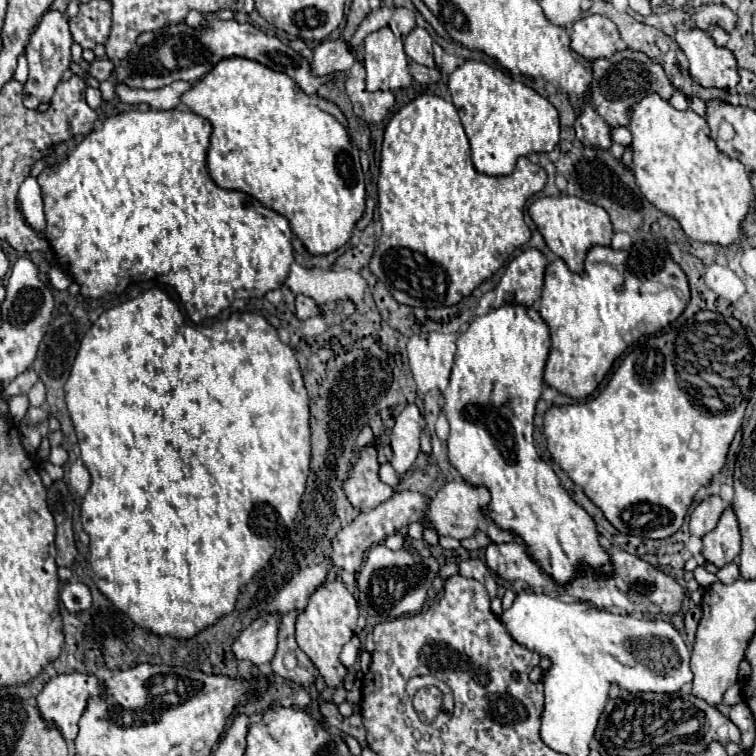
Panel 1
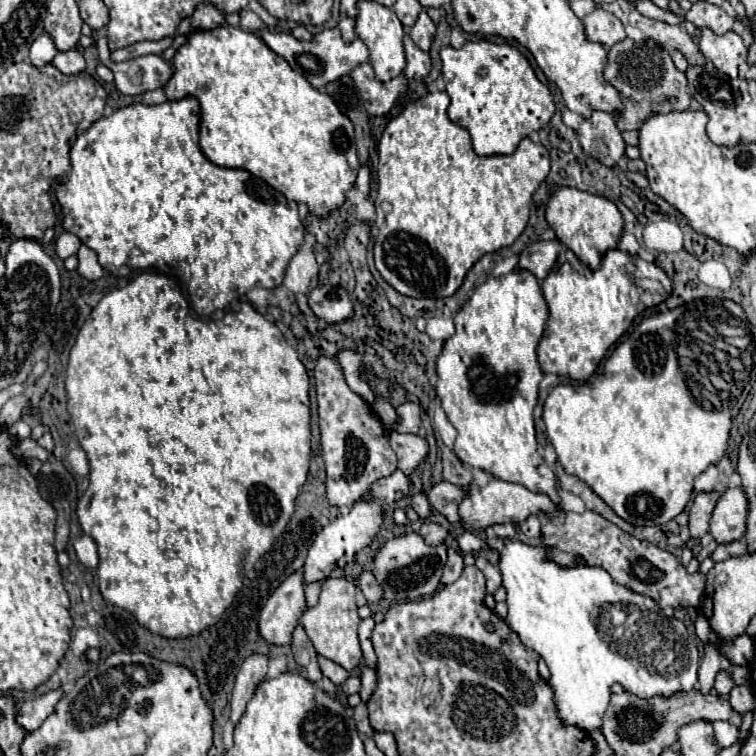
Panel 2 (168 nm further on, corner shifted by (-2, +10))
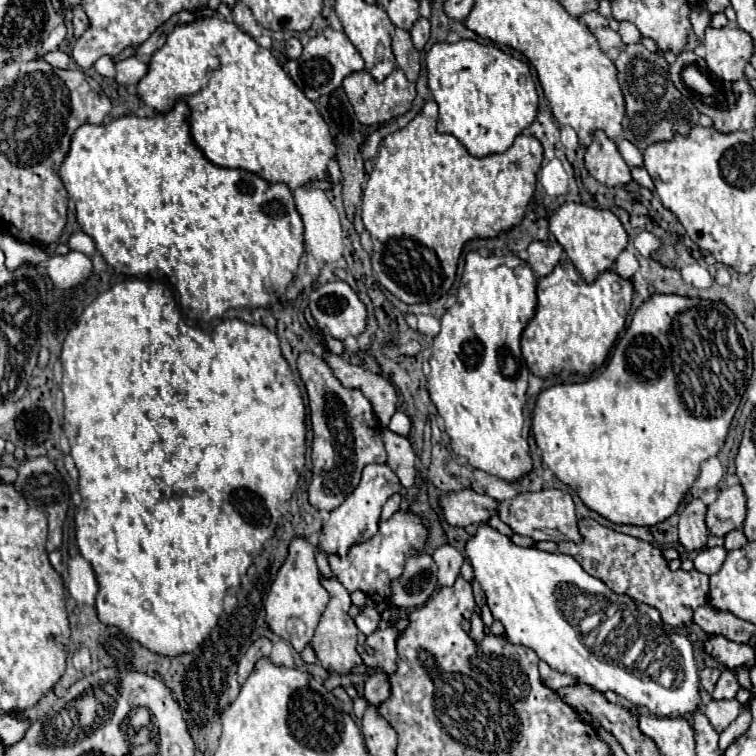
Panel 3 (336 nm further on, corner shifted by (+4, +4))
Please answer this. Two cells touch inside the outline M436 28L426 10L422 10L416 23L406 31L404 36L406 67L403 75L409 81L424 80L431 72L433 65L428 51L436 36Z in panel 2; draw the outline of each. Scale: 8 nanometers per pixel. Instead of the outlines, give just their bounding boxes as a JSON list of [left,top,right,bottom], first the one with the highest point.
[[406,10,437,52],[403,33,433,81]]

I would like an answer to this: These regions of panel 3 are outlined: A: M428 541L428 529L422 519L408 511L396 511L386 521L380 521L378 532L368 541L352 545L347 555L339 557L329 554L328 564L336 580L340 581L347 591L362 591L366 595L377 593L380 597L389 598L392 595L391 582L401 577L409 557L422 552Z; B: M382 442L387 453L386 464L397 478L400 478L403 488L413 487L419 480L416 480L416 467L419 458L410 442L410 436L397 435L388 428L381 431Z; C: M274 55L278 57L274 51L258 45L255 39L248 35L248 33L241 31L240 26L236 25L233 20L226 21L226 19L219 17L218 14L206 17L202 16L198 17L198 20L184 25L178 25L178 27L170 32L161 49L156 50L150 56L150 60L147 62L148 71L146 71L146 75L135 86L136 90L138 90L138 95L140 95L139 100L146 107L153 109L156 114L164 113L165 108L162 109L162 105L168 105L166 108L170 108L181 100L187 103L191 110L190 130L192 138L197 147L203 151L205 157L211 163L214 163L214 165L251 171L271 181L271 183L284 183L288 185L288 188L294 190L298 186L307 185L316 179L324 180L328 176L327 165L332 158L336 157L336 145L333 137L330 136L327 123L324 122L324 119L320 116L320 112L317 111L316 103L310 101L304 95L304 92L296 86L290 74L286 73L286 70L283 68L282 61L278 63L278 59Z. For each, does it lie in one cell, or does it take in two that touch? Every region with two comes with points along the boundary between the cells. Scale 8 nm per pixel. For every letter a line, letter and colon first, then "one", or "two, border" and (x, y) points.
A: one
B: one
C: one

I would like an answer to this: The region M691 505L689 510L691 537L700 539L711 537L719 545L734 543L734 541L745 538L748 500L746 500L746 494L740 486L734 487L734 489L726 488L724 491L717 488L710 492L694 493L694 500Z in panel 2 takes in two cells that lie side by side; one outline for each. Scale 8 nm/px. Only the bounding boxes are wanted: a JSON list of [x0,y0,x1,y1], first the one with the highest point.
[[708,488,748,545],[689,488,722,539]]

